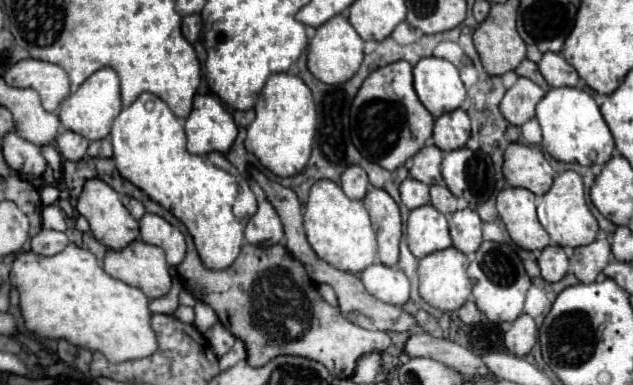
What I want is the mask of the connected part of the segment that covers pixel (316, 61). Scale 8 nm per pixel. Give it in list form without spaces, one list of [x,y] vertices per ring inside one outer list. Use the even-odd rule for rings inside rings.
[[[334,16],[326,24],[322,24],[308,46],[308,70],[324,84],[342,84],[350,80],[358,72],[362,58],[364,58],[364,40],[356,34],[356,30],[344,16]]]

